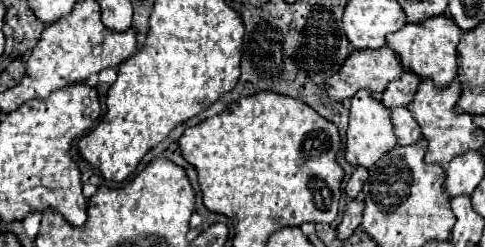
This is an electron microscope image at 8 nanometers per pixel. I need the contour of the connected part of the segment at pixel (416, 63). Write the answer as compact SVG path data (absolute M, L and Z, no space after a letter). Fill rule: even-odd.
M434 17L422 23L408 23L400 31L390 33L386 39L386 45L392 51L396 51L402 67L416 73L422 79L432 79L434 87L442 89L442 87L448 87L456 79L456 69L458 69L456 45L460 41L460 35L462 31L458 29L458 25L454 25L450 17Z

